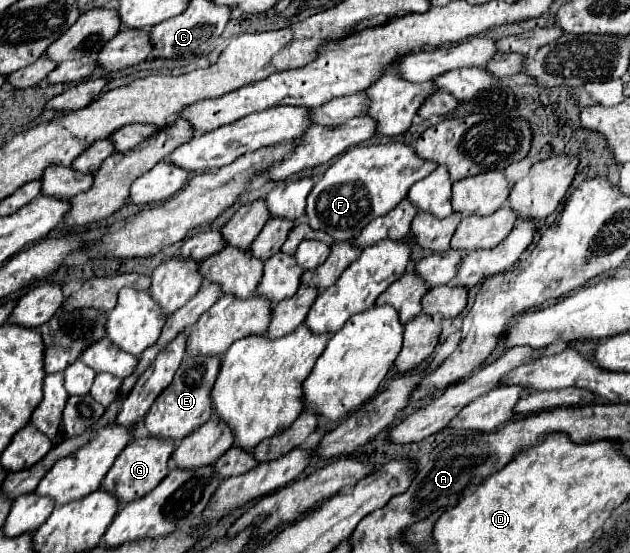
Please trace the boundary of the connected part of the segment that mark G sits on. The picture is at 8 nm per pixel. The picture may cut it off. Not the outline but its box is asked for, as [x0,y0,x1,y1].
[102,435,174,501]

